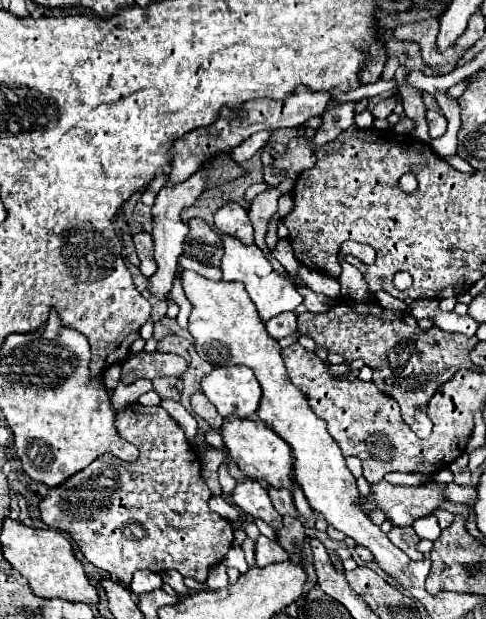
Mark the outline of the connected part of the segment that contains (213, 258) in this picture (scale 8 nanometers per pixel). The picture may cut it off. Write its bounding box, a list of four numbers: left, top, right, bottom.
[183,219,223,267]

